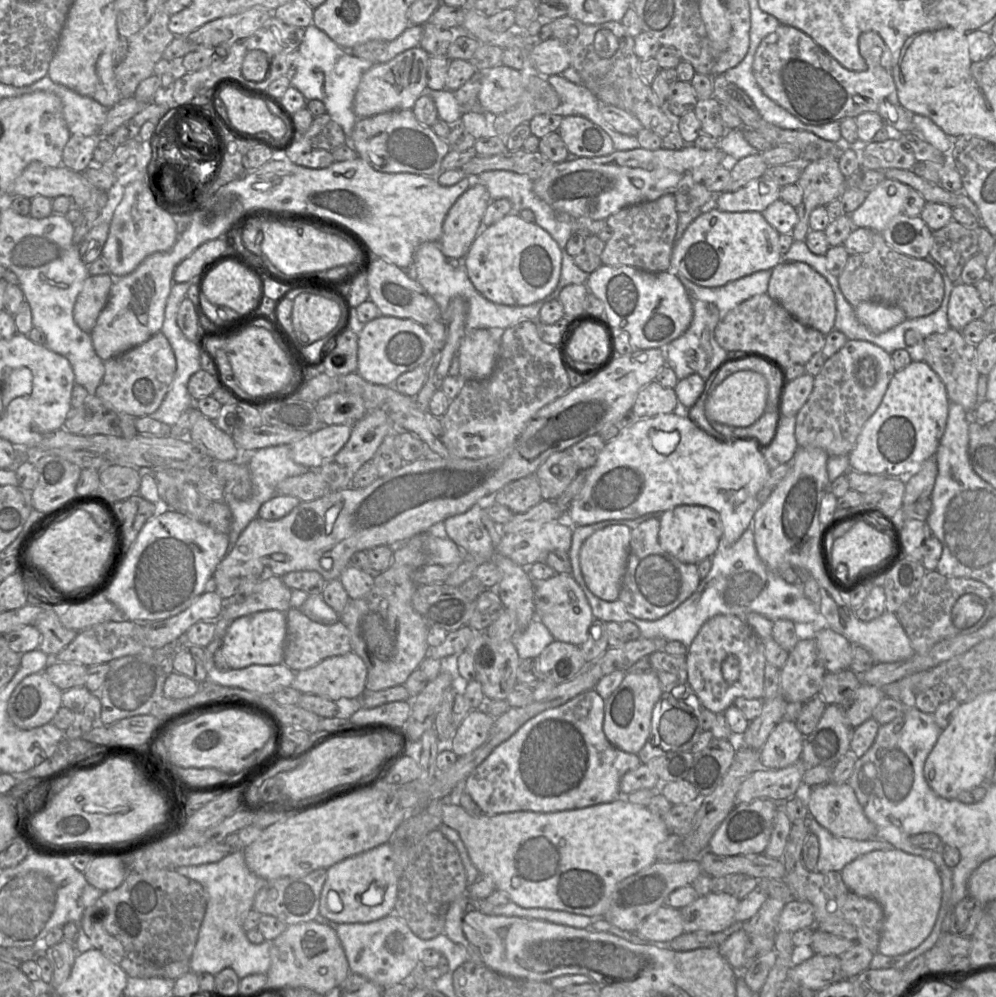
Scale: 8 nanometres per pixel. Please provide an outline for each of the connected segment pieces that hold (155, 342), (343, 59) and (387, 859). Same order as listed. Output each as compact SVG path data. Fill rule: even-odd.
M160 331L141 345L104 361L104 376L95 396L114 411L124 412L136 418L151 416L166 396L175 371L174 352Z
M313 23L305 28L304 39L298 51L298 66L291 76L291 86L300 91L307 101L315 99L322 101L327 114L341 126L349 142L358 120L353 111L354 97L362 75L375 63L352 55L349 50L340 47Z
M388 844L346 858L327 869L319 914L336 923L367 923L394 913L398 892L398 865Z

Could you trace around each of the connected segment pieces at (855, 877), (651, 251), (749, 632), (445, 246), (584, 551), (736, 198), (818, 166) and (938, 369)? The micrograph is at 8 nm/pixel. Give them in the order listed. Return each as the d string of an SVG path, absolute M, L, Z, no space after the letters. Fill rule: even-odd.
M899 849L872 851L847 864L841 877L853 893L876 900L884 911L878 952L897 956L917 948L931 933L941 906L942 881L936 865Z
M675 194L625 207L606 219L613 235L600 256L603 265L631 266L650 273L671 269L672 250L678 227L679 212Z
M719 614L719 615L716 615L716 616L712 617L712 618L710 618L708 621L706 621L703 624L703 626L700 628L698 634L693 639L690 647L687 650L685 658L686 658L686 664L687 664L687 683L689 684L689 686L696 693L696 695L699 698L702 706L709 709L713 713L715 713L715 714L724 713L725 710L729 706L733 705L735 699L738 698L738 697L744 697L744 698L747 698L747 699L763 699L763 695L764 695L764 673L765 673L765 665L766 665L766 658L765 658L765 654L764 654L763 640L761 638L759 638L759 636L754 632L754 630L746 623L746 621L744 620L744 617L737 617L735 615ZM729 655L736 656L738 658L738 660L739 660L739 663L740 663L739 677L733 683L727 682L723 678L723 675L722 675L722 672L721 672L722 662Z
M479 183L470 186L448 211L439 246L447 258L464 258L481 232L482 219L492 199Z
M610 525L592 534L580 549L580 567L587 587L605 601L619 598L630 549L631 530L626 525Z
M761 176L749 181L737 191L716 194L712 207L725 212L762 213L770 204L780 199L781 188L776 182Z
M823 158L812 162L801 172L798 181L803 191L801 204L796 208L798 222L792 236L795 241L804 241L808 232L811 212L819 206L827 206L839 199L846 187L846 177L841 173L838 160Z
M950 327L944 333L926 337L924 360L937 373L946 386L950 402L960 404L965 411L977 407L977 384L980 373L976 367L976 345L967 341L961 331Z

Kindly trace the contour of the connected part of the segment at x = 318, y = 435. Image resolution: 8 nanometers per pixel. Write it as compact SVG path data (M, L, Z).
M348 424L326 425L317 431L307 434L304 438L292 444L285 445L290 445L291 458L295 463L309 469L318 469L346 444L350 437L351 430L352 425Z

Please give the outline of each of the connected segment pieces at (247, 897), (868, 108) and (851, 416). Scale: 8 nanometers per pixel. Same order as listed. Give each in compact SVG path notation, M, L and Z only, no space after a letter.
M236 850L218 862L178 867L178 874L199 882L207 894L207 907L198 939L190 959L190 971L216 975L225 968L233 969L242 979L252 974L267 974L272 941L254 944L246 936L243 921L253 908L257 892L267 880L253 873L246 865L244 850Z
M780 25L759 44L753 61L753 74L763 93L783 107L794 117L808 125L823 125L847 117L855 118L863 112L876 112L886 125L905 132L914 131L911 113L899 102L896 85L891 74L891 55L889 49L883 51L883 66L870 66L865 71L852 71L843 67L807 34L801 30Z
M848 339L838 352L826 359L814 377L814 387L808 400L796 415L795 437L799 448L819 448L829 457L849 455L865 422L879 407L895 372L891 354L883 348L869 341Z

